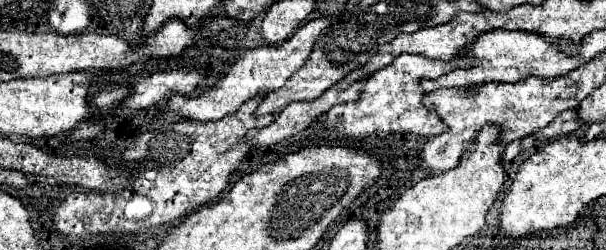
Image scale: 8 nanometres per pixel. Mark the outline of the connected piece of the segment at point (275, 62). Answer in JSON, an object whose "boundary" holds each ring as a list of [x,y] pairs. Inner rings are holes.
{"boundary":[[[318,18],[318,20],[310,20],[304,26],[300,26],[296,30],[296,34],[282,42],[280,46],[260,46],[254,50],[248,50],[244,54],[244,58],[240,58],[236,64],[230,66],[228,74],[220,76],[218,84],[214,88],[210,88],[208,92],[204,92],[198,98],[184,98],[184,96],[172,96],[164,108],[164,112],[174,112],[192,120],[220,120],[226,114],[234,114],[248,98],[256,96],[256,94],[268,94],[274,92],[278,88],[284,86],[284,82],[306,62],[306,58],[310,56],[310,50],[316,42],[316,38],[320,36],[320,32],[324,28],[328,28],[332,20],[328,18]]]}

